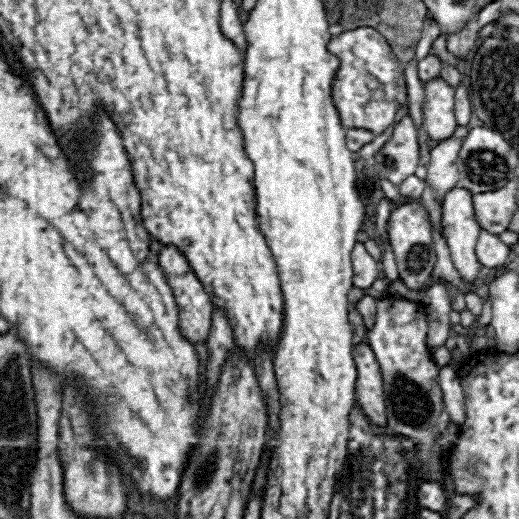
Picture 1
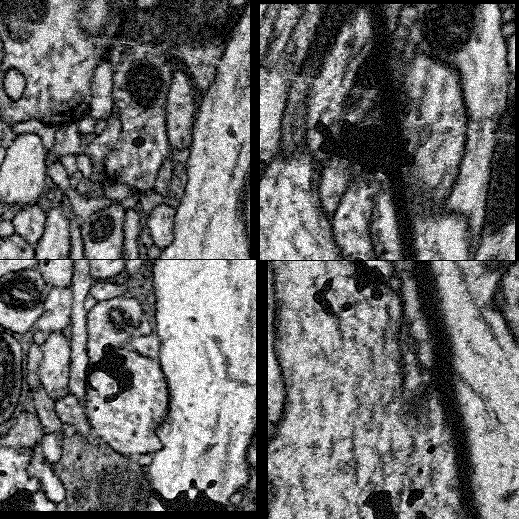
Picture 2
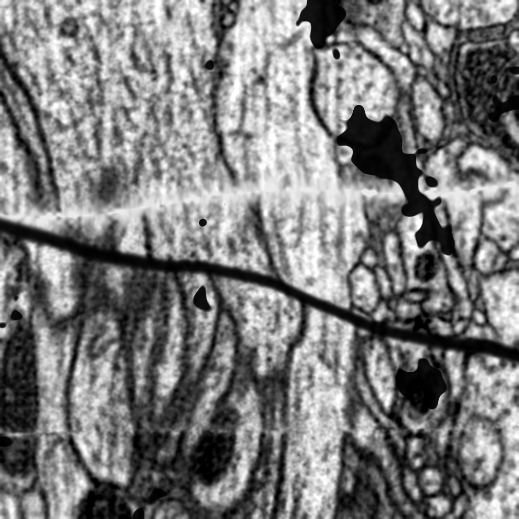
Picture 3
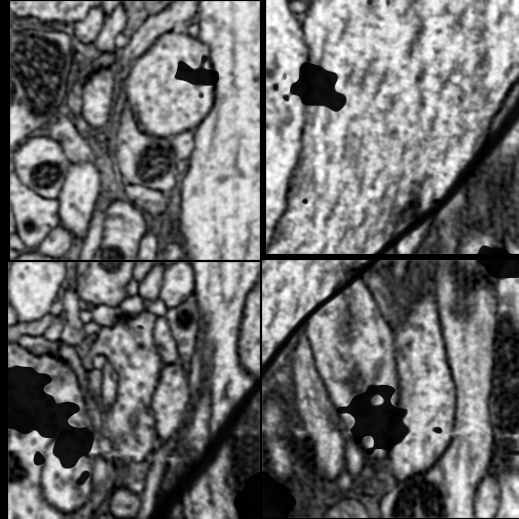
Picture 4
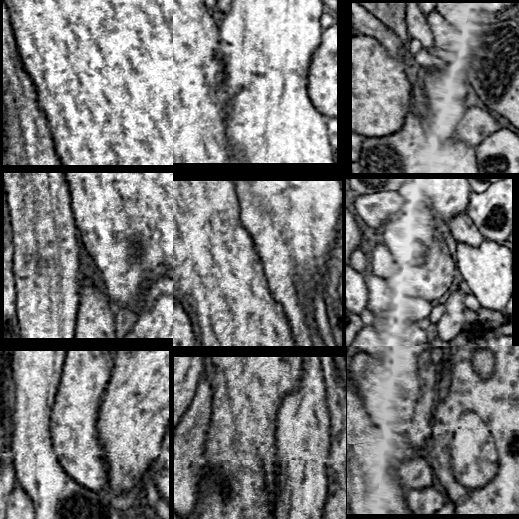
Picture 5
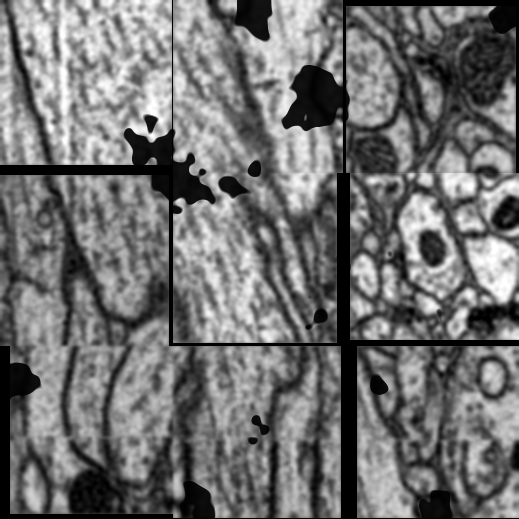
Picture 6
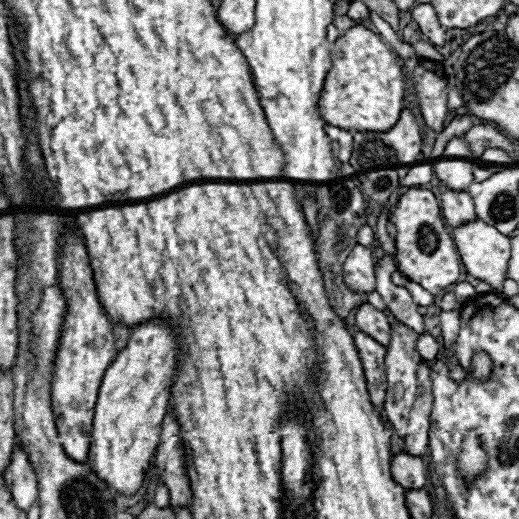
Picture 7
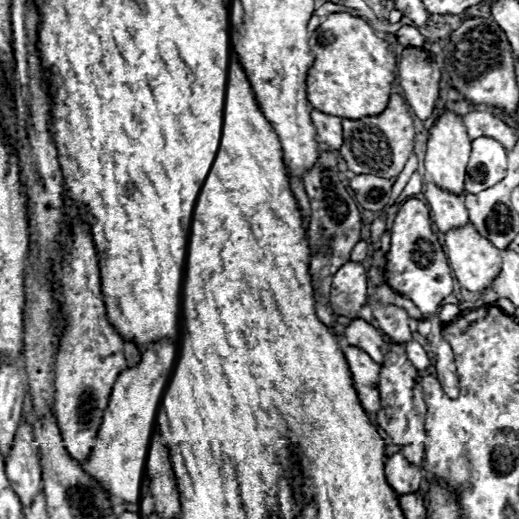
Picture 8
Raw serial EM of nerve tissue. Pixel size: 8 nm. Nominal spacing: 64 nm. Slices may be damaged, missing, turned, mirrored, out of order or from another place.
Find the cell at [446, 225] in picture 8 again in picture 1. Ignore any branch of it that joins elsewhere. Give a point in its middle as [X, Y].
[491, 252]

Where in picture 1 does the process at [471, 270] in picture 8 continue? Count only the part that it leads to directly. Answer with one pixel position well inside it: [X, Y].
[511, 294]

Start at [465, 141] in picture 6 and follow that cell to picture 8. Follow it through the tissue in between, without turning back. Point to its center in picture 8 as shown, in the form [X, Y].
[480, 125]

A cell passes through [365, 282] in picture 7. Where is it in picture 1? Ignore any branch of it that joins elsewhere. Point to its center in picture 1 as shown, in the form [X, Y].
[366, 271]

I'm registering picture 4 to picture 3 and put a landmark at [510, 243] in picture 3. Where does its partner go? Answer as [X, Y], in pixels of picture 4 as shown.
[29, 234]

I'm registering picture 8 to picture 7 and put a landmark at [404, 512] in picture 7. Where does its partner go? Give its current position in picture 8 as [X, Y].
[400, 518]

